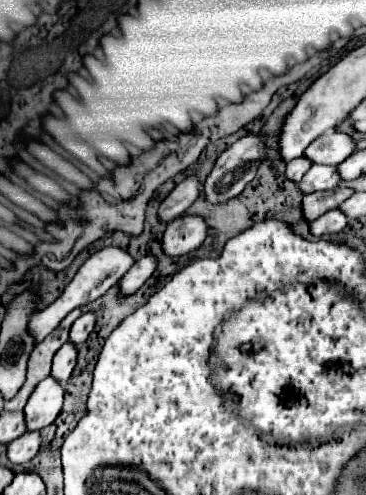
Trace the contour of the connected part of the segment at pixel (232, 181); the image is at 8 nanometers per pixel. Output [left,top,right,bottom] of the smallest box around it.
[203,135,263,203]

